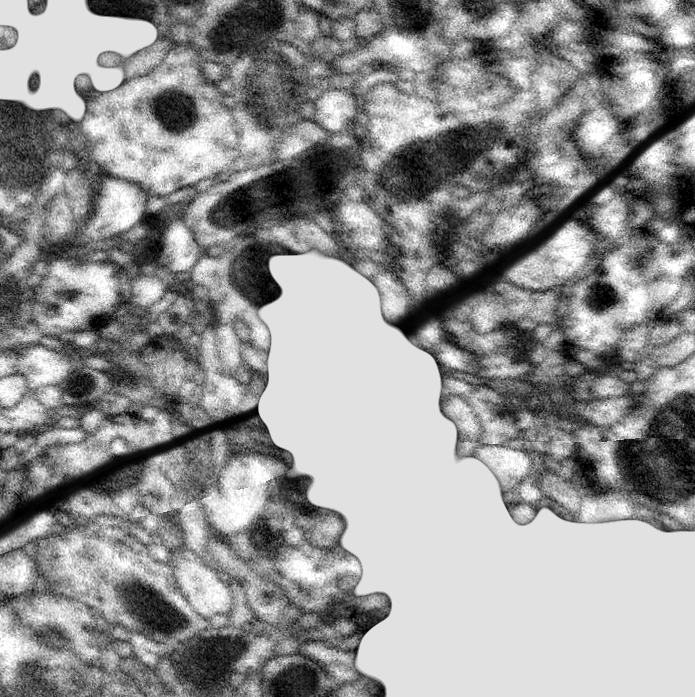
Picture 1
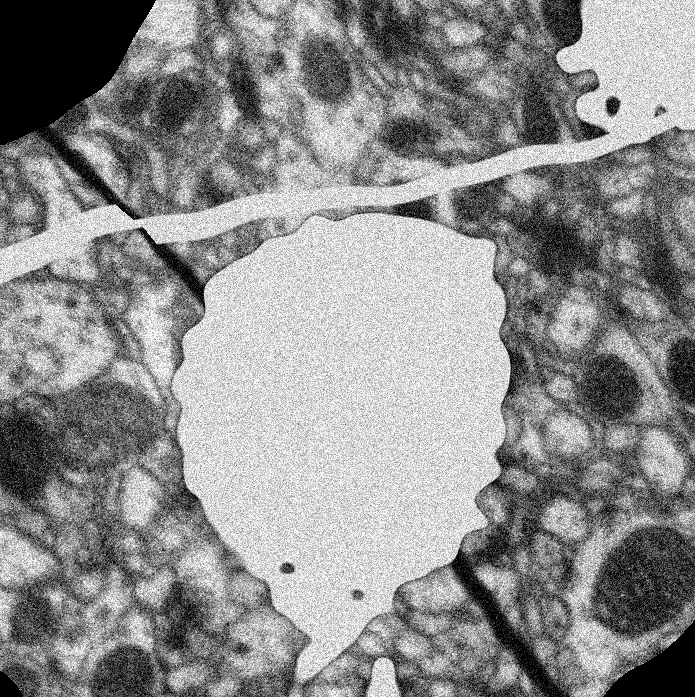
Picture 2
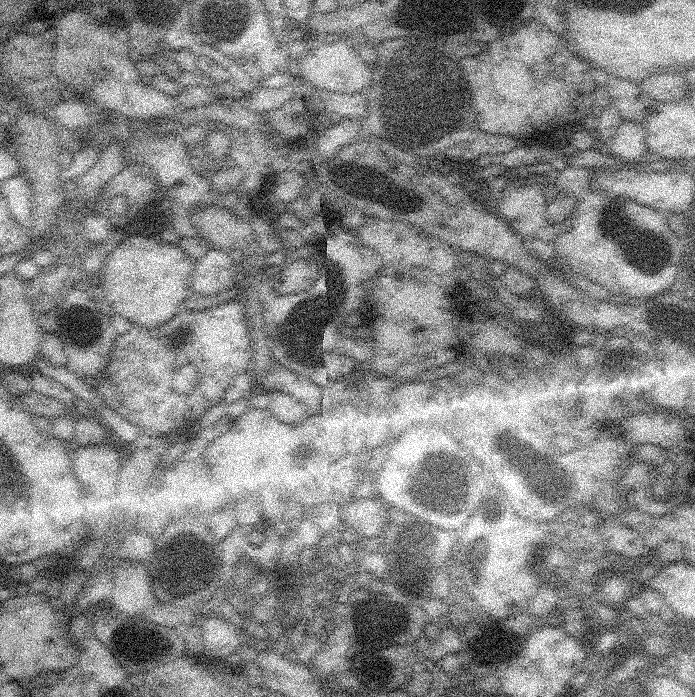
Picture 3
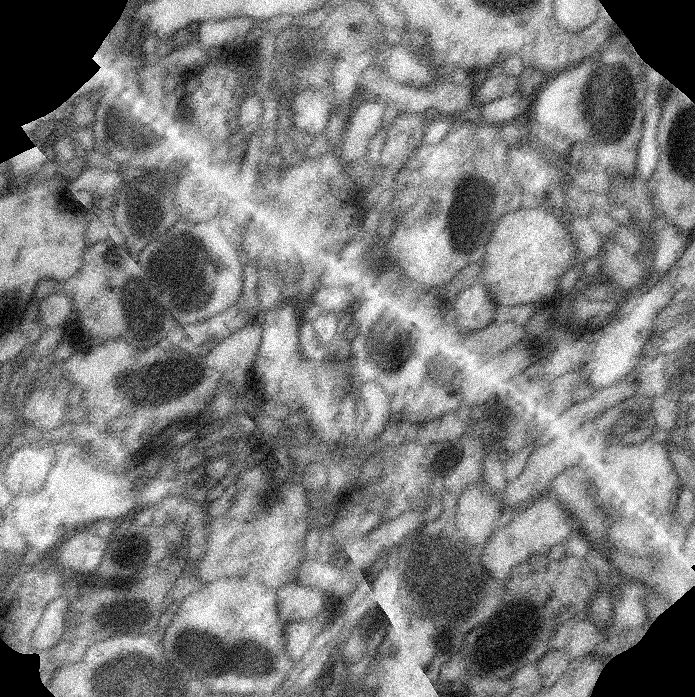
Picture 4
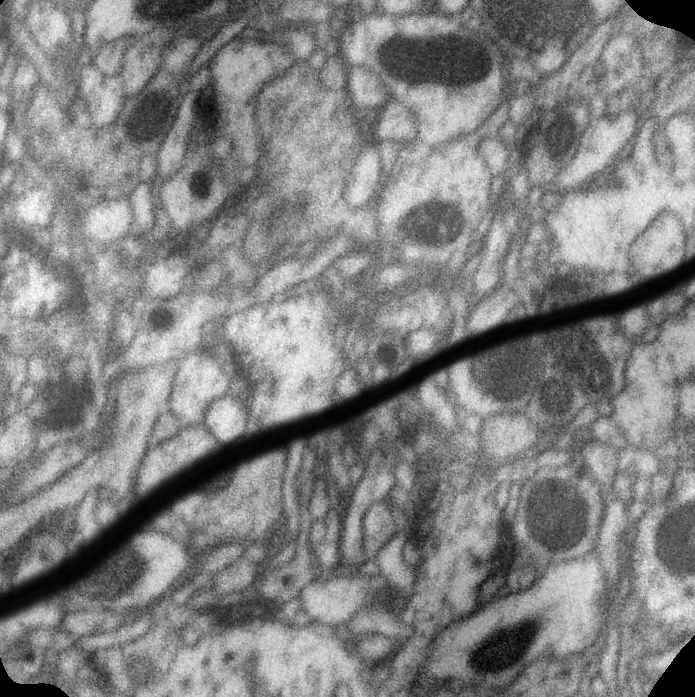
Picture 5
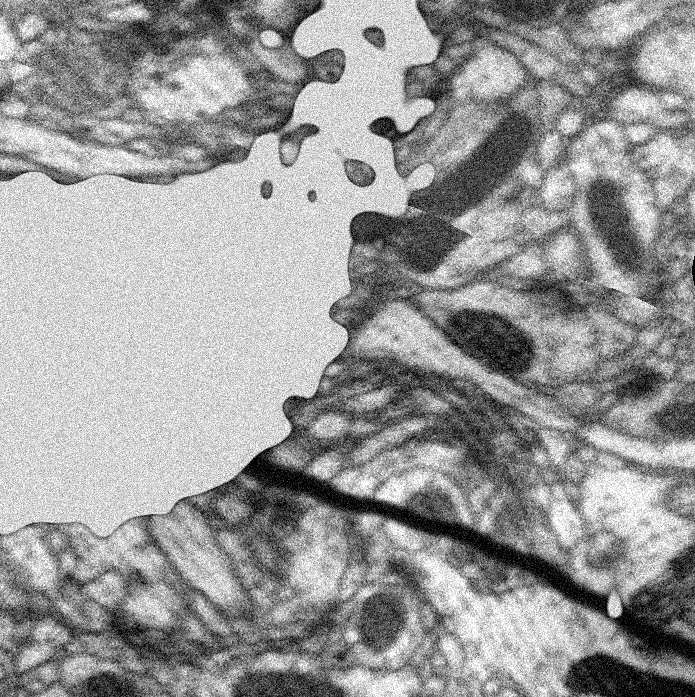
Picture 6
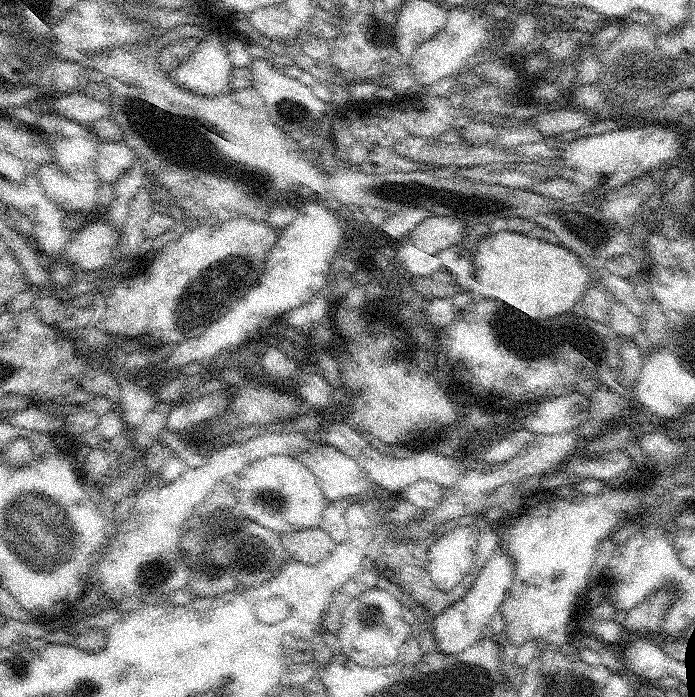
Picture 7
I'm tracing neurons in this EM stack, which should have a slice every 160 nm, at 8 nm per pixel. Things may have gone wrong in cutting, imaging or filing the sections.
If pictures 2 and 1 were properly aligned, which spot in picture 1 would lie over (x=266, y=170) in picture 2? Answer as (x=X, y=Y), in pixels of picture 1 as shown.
(x=187, y=411)

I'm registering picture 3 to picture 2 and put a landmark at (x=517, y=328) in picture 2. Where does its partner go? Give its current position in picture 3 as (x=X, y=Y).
(x=288, y=527)

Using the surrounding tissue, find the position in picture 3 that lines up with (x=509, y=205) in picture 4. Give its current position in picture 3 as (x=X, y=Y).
(x=129, y=332)

